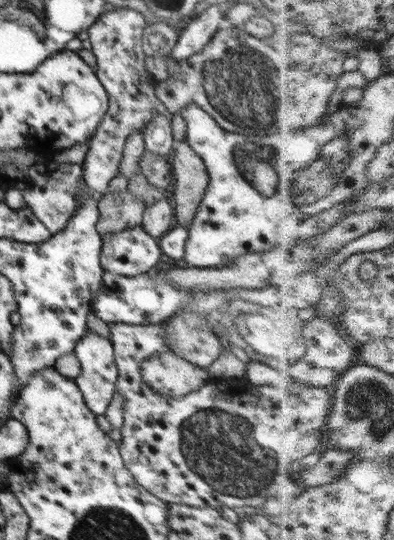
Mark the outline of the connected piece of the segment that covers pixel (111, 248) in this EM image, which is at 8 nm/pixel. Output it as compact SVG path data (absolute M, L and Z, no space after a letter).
M142 225L110 233L101 247L101 267L105 273L134 277L157 270L160 259L158 239L148 235Z

